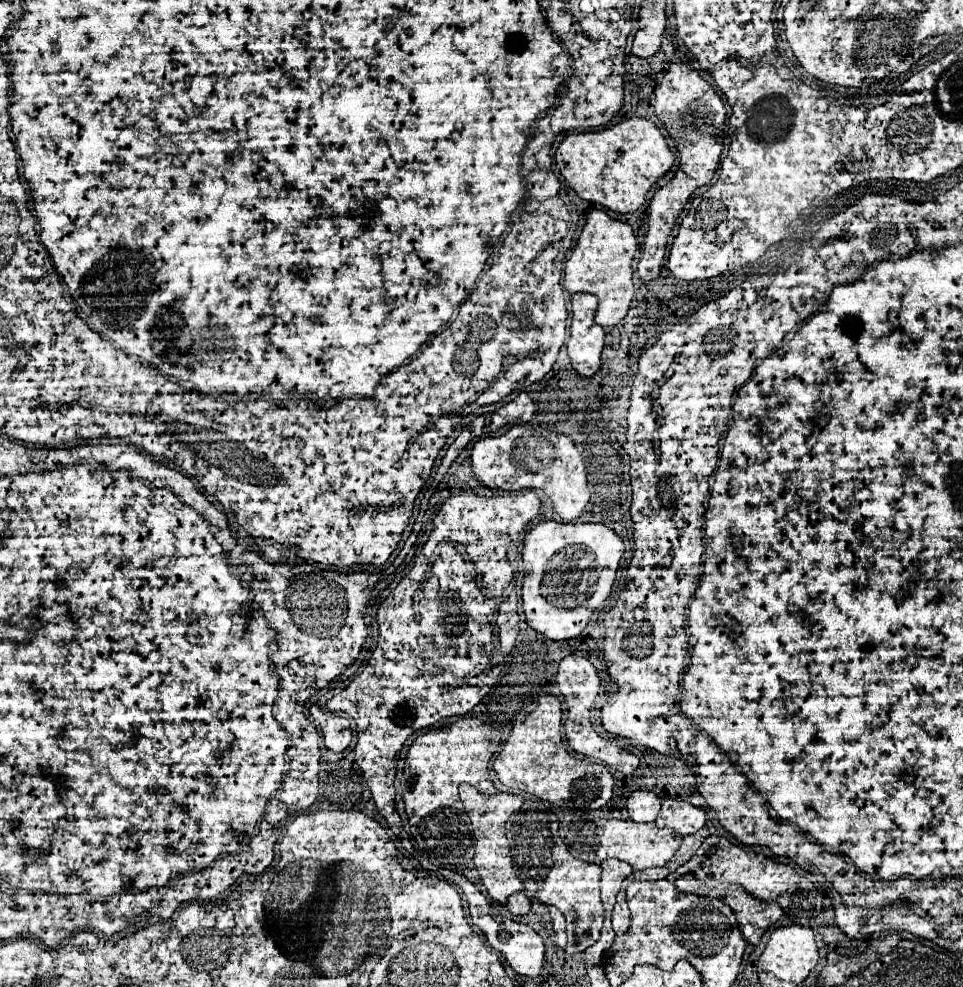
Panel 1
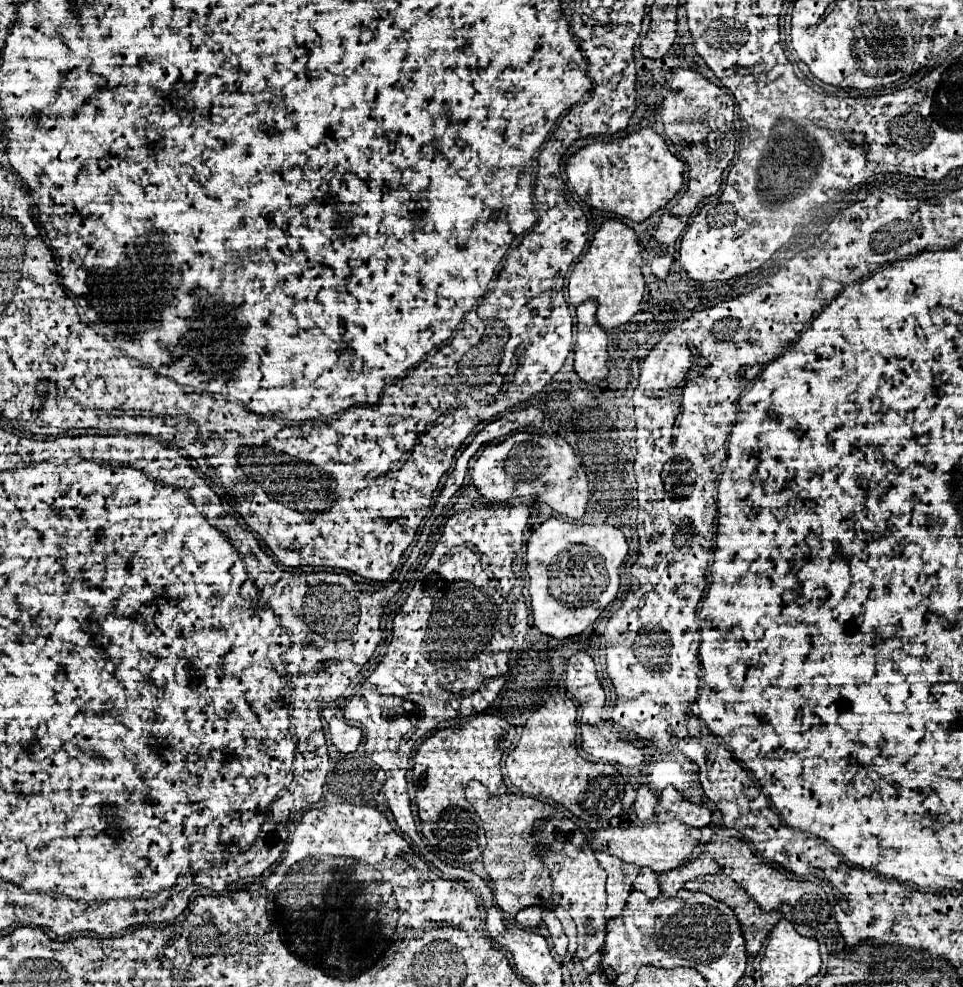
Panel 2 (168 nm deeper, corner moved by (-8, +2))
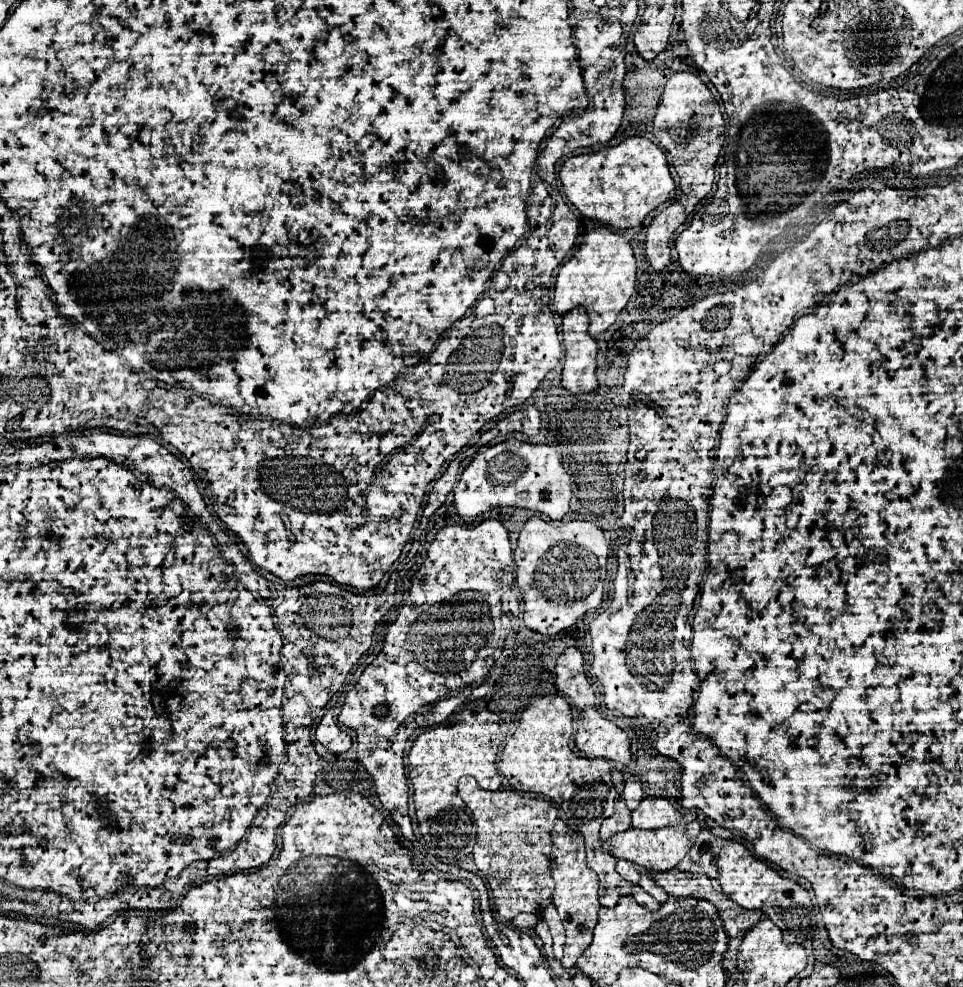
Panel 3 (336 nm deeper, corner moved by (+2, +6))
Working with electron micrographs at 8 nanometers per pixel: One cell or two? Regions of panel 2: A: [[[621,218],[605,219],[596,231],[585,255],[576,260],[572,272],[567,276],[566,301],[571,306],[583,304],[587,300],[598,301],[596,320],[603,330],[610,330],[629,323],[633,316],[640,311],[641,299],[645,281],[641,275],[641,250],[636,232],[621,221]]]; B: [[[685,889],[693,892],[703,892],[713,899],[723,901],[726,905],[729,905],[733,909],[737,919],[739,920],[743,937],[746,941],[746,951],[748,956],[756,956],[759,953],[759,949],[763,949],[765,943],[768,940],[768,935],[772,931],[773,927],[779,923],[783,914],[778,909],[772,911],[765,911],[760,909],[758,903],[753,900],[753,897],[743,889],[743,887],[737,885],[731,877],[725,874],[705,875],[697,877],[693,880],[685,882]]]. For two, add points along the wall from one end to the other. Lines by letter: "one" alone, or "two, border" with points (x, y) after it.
A: one
B: one

